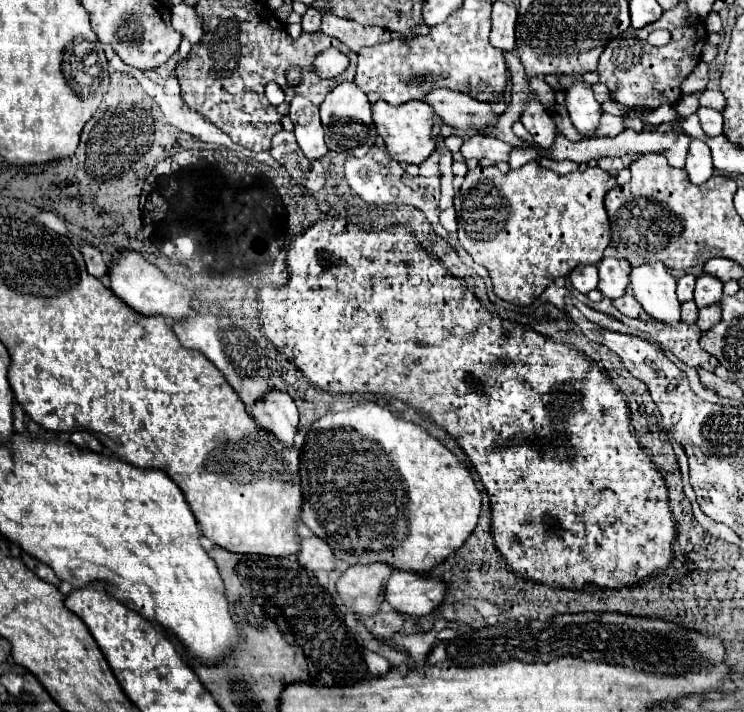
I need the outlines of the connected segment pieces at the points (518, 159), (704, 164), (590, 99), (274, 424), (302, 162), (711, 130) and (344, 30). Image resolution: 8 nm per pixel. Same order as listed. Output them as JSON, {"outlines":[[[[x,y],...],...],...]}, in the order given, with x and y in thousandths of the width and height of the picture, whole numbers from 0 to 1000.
{"outlines":[[[[691,208],[685,215],[683,230],[687,236],[695,237],[714,225],[722,225],[723,222],[739,222],[739,213],[733,209],[699,209]]],[[[927,195],[925,221],[922,221],[922,240],[925,240],[927,254],[933,260],[941,260],[941,257],[952,254],[960,246],[957,221],[954,221],[949,198],[944,198],[944,195]]],[[[774,114],[761,125],[758,147],[766,162],[769,176],[777,184],[796,187],[804,178],[804,170],[809,164],[809,153],[806,153],[806,145],[798,139],[793,119],[788,119],[785,114]]],[[[363,544],[358,555],[339,569],[336,583],[355,603],[379,617],[382,625],[395,622],[395,611],[401,603],[401,574],[395,560],[384,549]]],[[[374,184],[366,195],[363,218],[390,243],[392,251],[398,251],[403,260],[409,260],[417,268],[427,268],[438,257],[438,240],[433,229],[417,226],[409,221],[403,206],[398,206],[398,192],[390,184]]],[[[941,150],[938,164],[941,164],[941,176],[944,176],[949,192],[962,192],[970,187],[970,159],[968,156]]],[[[444,15],[435,18],[430,44],[435,49],[452,52],[476,74],[481,74],[489,66],[500,66],[505,60],[524,58],[522,41],[516,41],[516,38],[484,38],[481,32],[473,32],[470,27],[457,27],[457,24],[446,21]]]]}

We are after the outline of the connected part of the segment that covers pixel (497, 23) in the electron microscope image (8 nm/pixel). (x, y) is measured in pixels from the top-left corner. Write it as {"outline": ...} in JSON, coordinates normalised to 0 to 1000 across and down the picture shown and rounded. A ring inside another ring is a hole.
{"outline":[[[667,1],[661,10],[661,44],[659,44],[659,63],[672,72],[688,72],[694,66],[694,13]]]}

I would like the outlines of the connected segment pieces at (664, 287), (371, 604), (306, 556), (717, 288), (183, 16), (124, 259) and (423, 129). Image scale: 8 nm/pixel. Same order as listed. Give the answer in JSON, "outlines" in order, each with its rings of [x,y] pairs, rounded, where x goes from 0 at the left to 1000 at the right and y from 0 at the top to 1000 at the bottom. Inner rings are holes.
{"outlines":[[[[890,369],[849,375],[847,383],[852,417],[866,437],[890,454],[914,454],[914,423],[909,420],[909,392]]],[[[522,791],[468,796],[468,802],[460,805],[454,816],[454,833],[462,850],[487,867],[508,861],[513,850],[516,813],[522,816],[527,802],[530,799]]],[[[414,754],[403,760],[403,779],[401,788],[406,796],[414,796],[417,802],[446,802],[449,799],[449,777],[441,768],[438,760],[430,754]]],[[[941,386],[935,392],[935,406],[933,406],[933,423],[938,431],[952,431],[960,428],[970,420],[970,395],[962,392],[960,386]]],[[[250,4],[231,10],[231,38],[237,38],[237,44],[242,44],[247,52],[253,52],[258,63],[272,55],[269,24],[263,21],[261,10],[255,10]]],[[[161,353],[159,361],[145,372],[145,389],[148,389],[148,406],[167,423],[172,426],[180,437],[191,442],[220,442],[234,451],[253,445],[258,440],[255,431],[255,412],[226,392],[210,372],[199,369],[185,353]]],[[[508,142],[508,145],[500,147],[500,156],[503,156],[503,173],[505,173],[505,181],[508,181],[508,190],[516,192],[522,218],[527,223],[532,223],[535,229],[565,232],[586,209],[586,195],[589,195],[594,170],[589,167],[589,173],[586,173],[586,162],[583,162],[581,150],[575,145],[551,142],[551,145],[530,150],[530,147],[522,147],[516,142]]]]}

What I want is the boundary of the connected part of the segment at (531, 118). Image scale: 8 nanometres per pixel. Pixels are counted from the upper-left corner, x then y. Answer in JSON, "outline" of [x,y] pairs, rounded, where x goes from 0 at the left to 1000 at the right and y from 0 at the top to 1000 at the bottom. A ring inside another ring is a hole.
{"outline":[[[715,139],[707,145],[707,156],[702,162],[702,176],[715,187],[723,206],[742,206],[745,192],[747,192],[745,173],[723,139]]]}

